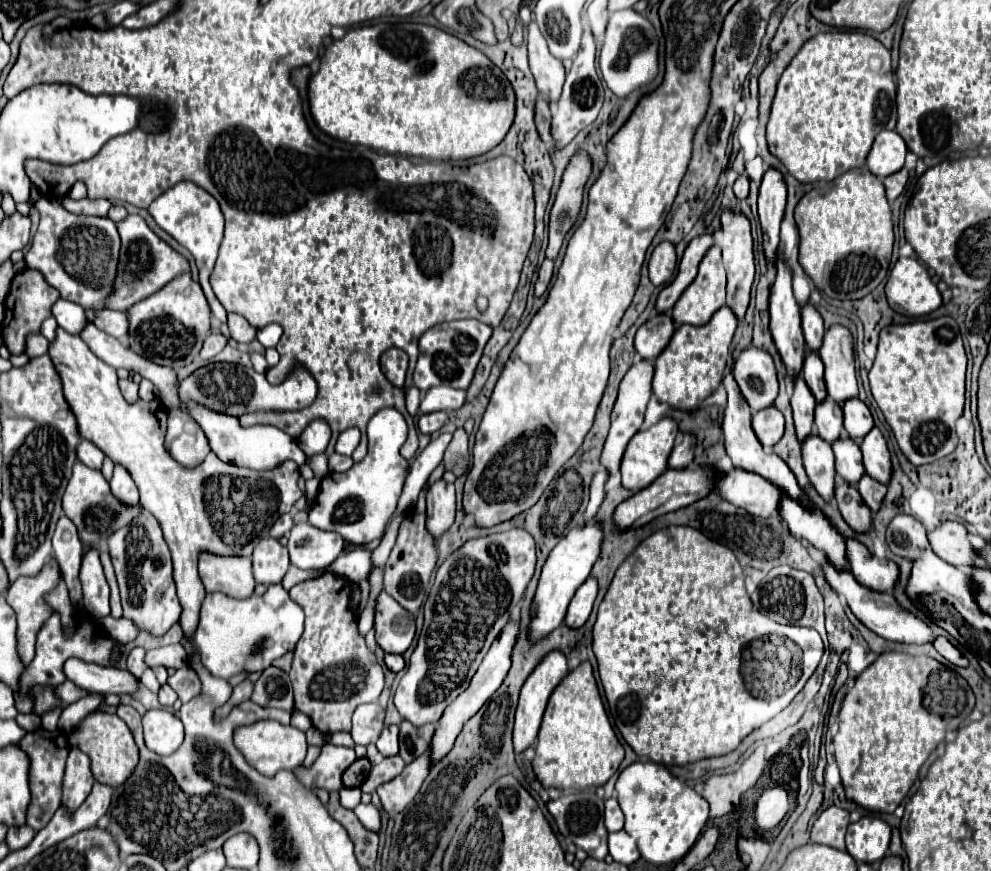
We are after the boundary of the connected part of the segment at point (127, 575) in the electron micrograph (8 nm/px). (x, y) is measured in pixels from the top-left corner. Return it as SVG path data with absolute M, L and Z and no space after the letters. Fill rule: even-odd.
M142 510L138 520L108 538L108 550L120 586L124 618L134 620L146 632L162 636L176 620L180 620L182 606L172 576L170 548L158 520L148 510Z

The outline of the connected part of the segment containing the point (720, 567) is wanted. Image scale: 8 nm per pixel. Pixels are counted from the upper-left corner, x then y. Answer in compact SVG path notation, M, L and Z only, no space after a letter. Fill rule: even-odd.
M668 526L654 532L620 564L598 608L592 648L608 708L622 738L638 756L664 766L682 766L736 750L750 732L794 700L814 674L824 652L816 630L782 626L756 612L746 594L744 572L734 552L688 526ZM770 634L782 634L802 650L802 678L798 678L798 686L790 694L778 694L778 698L762 702L742 682L742 646L750 646L754 638L770 638Z

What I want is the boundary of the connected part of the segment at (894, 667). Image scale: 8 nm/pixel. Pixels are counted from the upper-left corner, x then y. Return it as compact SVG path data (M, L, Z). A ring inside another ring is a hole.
M886 652L876 658L846 694L840 710L840 730L834 736L834 756L840 768L846 798L872 812L892 814L912 788L920 766L944 740L948 730L958 728L974 708L974 694L968 682L942 662L928 656Z

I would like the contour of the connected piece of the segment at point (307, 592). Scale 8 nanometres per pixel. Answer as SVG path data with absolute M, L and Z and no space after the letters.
M324 572L314 580L296 584L290 590L290 596L306 612L306 628L296 644L294 662L290 670L290 680L294 686L294 704L312 720L314 728L318 728L322 734L332 734L338 730L350 732L352 714L356 706L376 702L384 688L384 668L378 662L376 654L366 646L366 638L358 630L358 614L352 606L352 580L336 572Z

